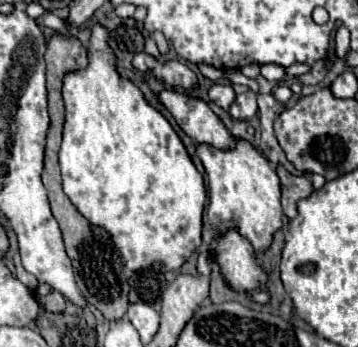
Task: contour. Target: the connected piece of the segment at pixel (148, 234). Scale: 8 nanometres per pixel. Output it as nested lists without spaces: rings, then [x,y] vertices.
[[[94,22],[88,42],[88,66],[64,76],[62,94],[66,122],[60,146],[64,192],[90,224],[102,226],[112,234],[128,268],[134,268],[134,258],[154,258],[168,270],[178,270],[202,242],[200,232],[206,202],[204,180],[170,122],[144,98],[138,86],[118,74],[116,56],[108,40],[110,30]]]

